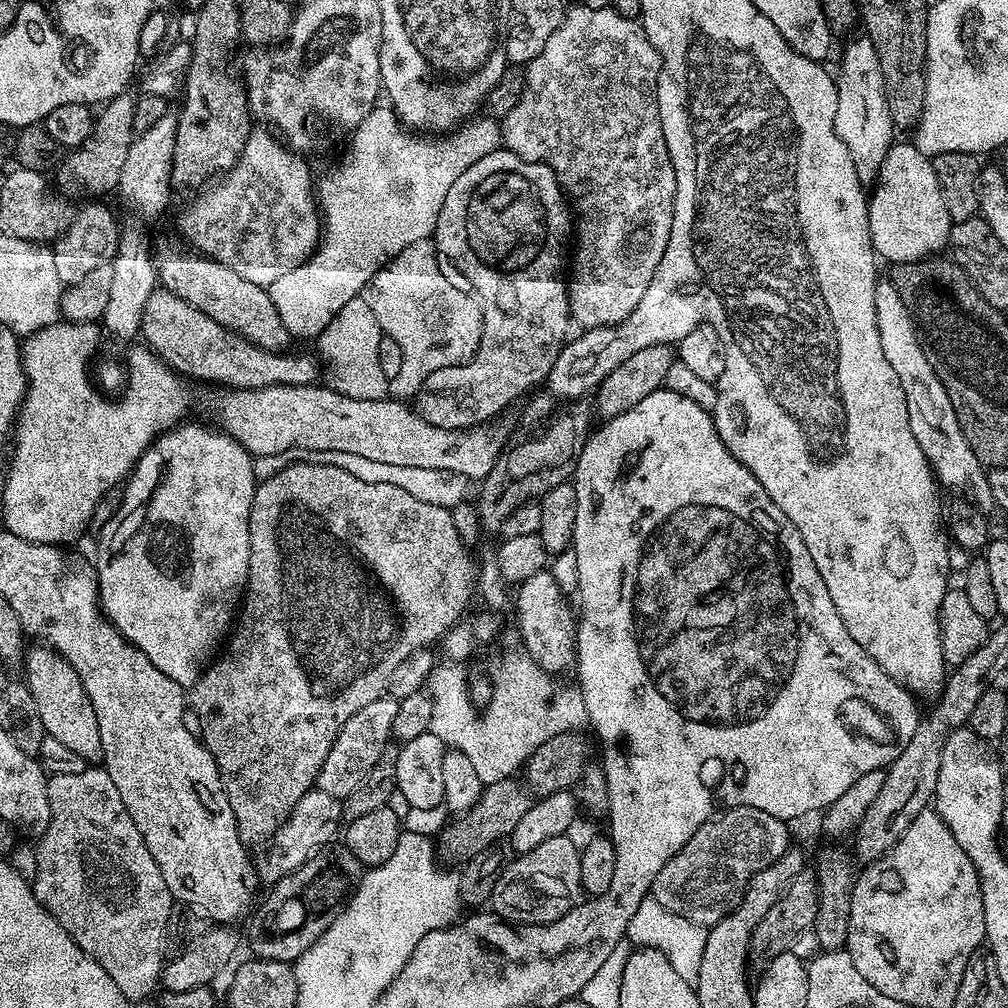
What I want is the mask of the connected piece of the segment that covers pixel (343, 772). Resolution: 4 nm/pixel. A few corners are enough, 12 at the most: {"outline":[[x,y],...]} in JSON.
{"outline":[[398,703],[362,706],[334,738],[319,791],[349,796],[389,747]]}

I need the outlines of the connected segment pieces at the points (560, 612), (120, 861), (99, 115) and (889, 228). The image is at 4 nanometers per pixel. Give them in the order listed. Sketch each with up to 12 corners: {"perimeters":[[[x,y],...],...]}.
{"perimeters":[[[545,570],[515,589],[523,651],[544,672],[576,663],[574,608]],[[104,767],[49,775],[32,892],[126,999],[174,907]],[[137,97],[95,113],[90,138],[55,169],[65,197],[115,193]],[[893,143],[868,196],[889,265],[949,247],[954,221],[932,160]]]}

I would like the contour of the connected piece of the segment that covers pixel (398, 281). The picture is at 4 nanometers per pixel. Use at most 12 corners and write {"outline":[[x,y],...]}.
{"outline":[[431,239],[362,293],[400,382],[472,359],[484,309]]}

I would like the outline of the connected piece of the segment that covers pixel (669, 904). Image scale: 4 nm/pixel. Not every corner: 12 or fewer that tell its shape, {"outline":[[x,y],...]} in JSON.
{"outline":[[725,808],[654,878],[709,929],[788,851],[785,821]]}

